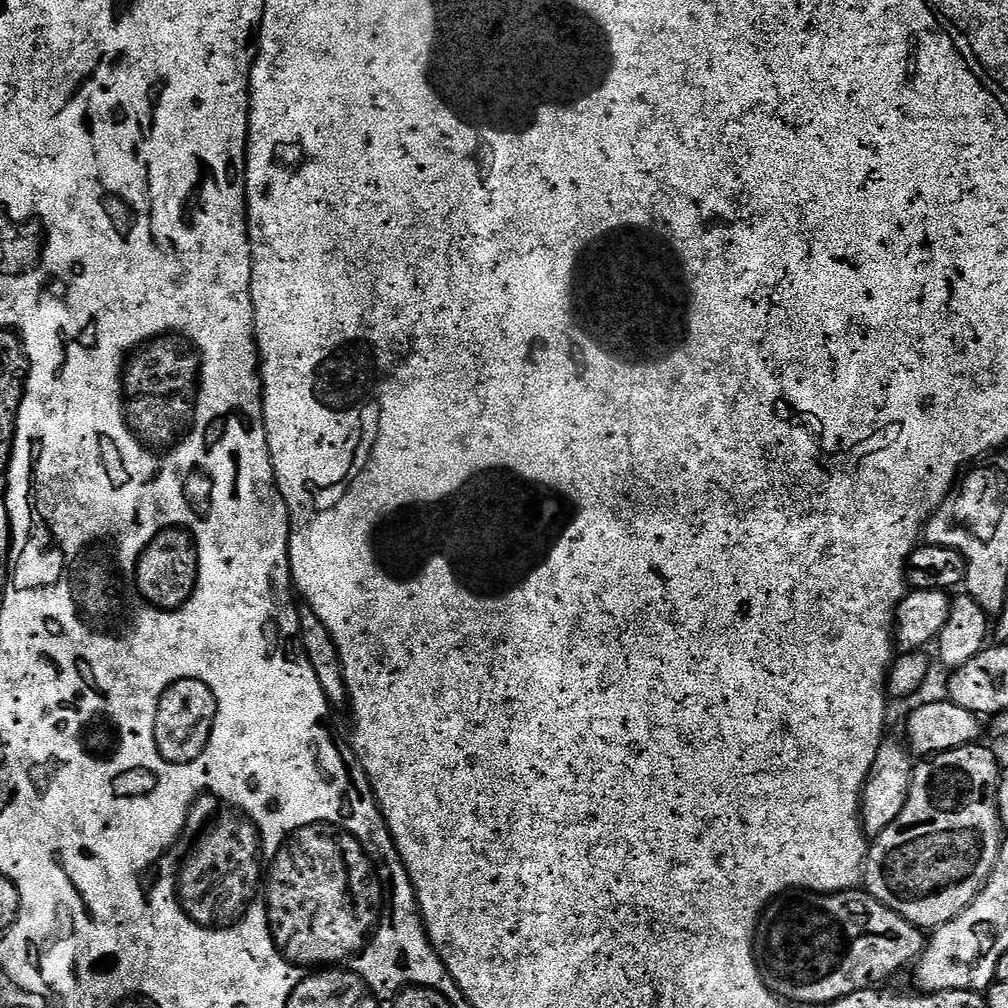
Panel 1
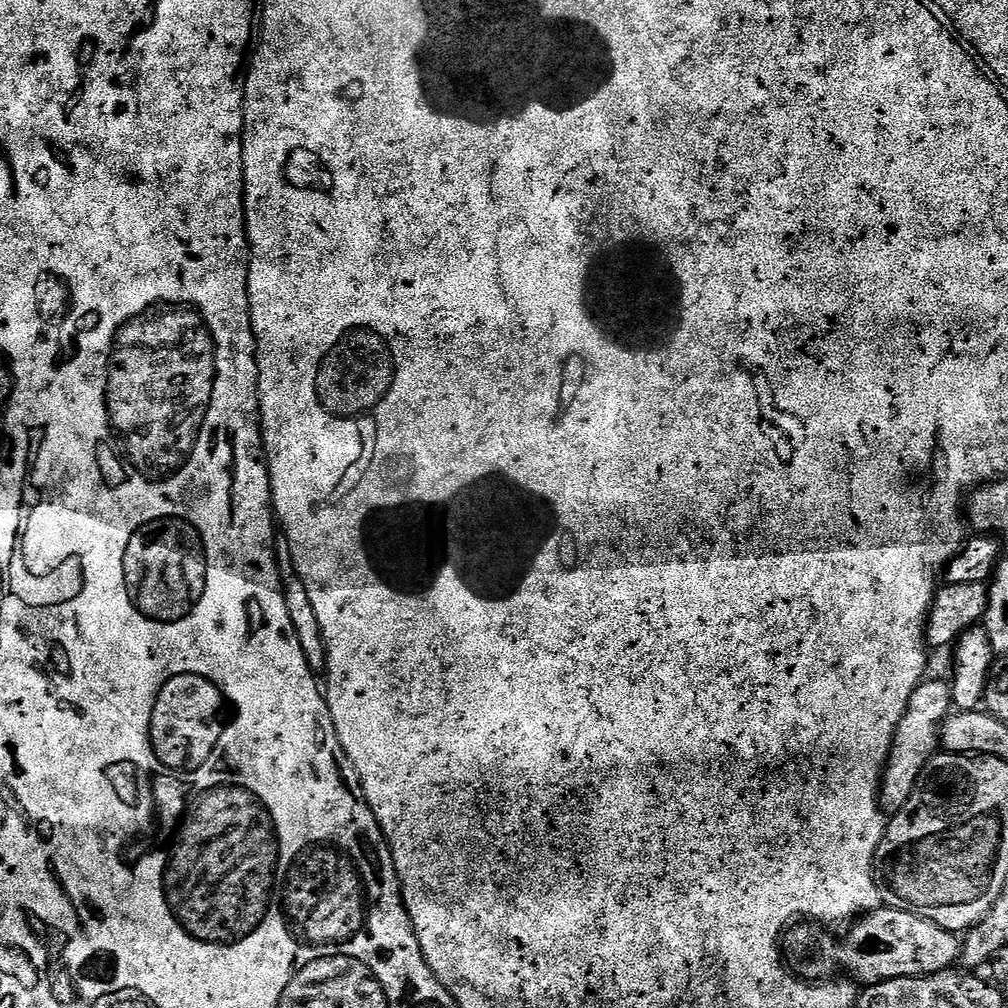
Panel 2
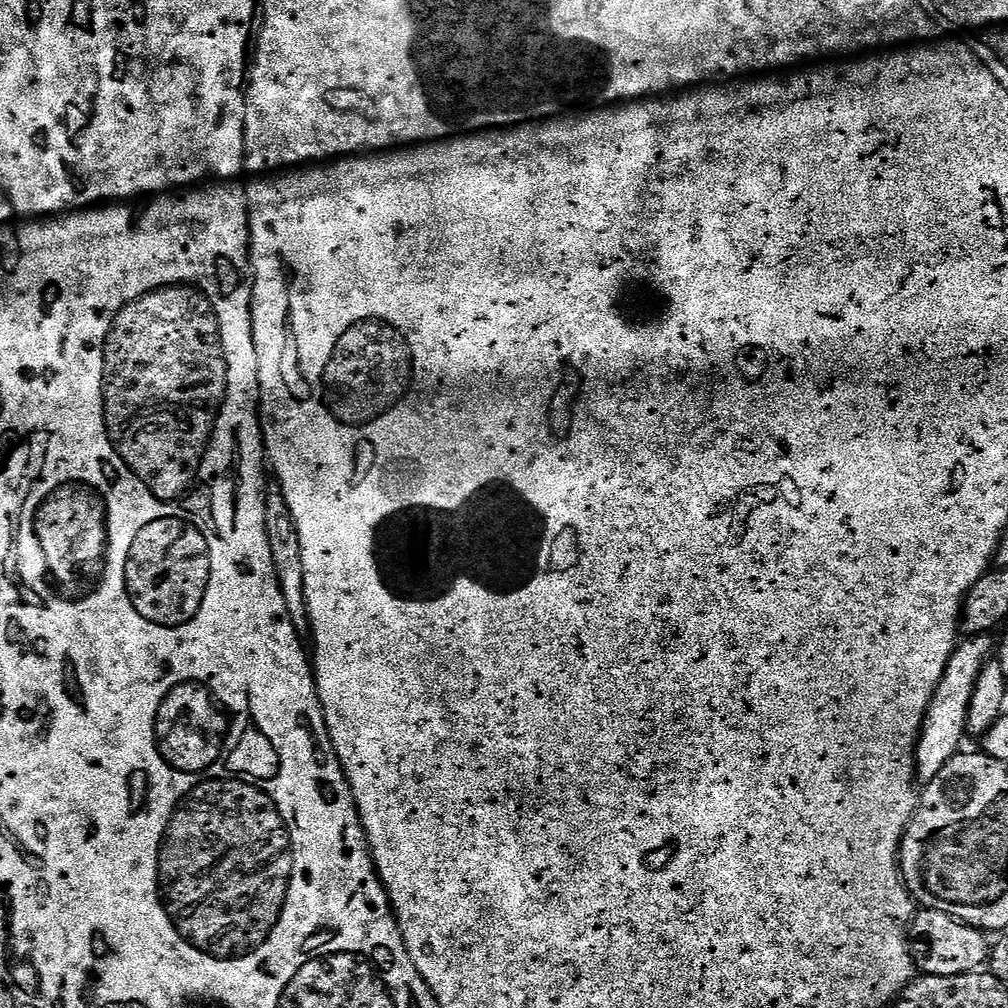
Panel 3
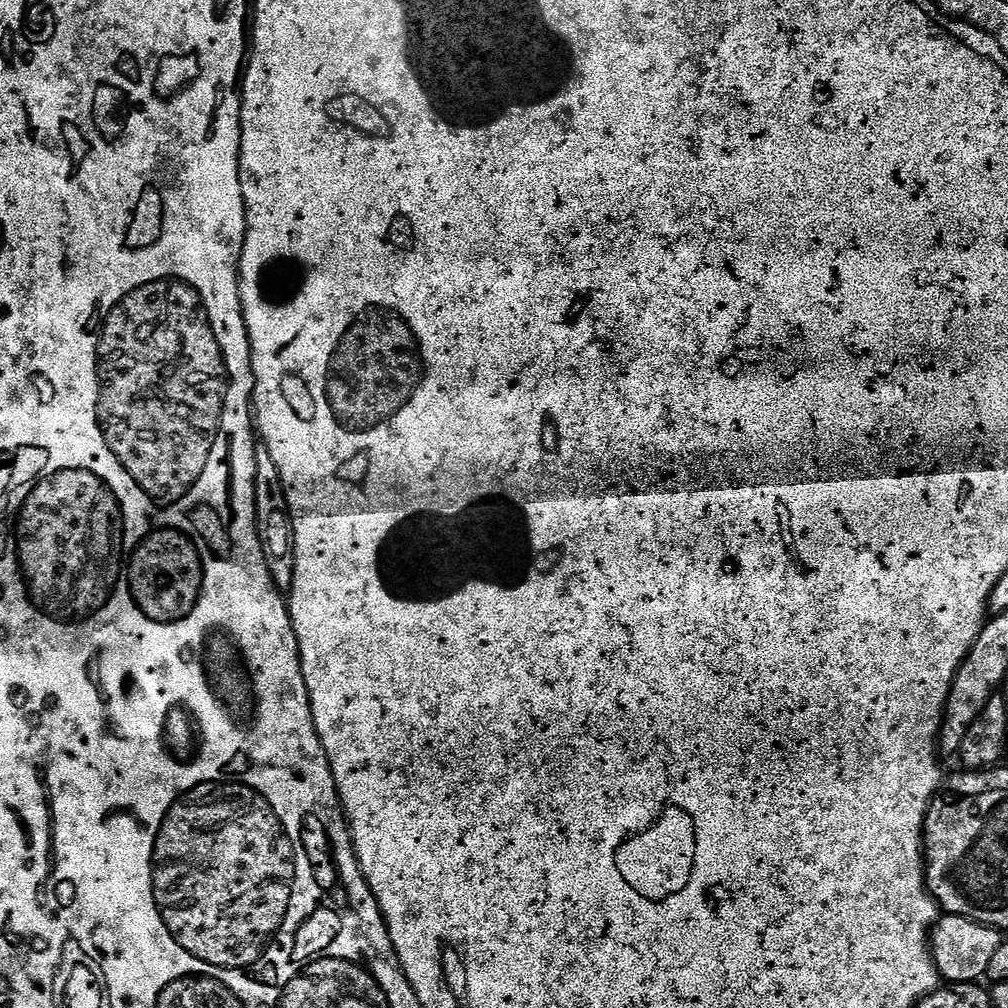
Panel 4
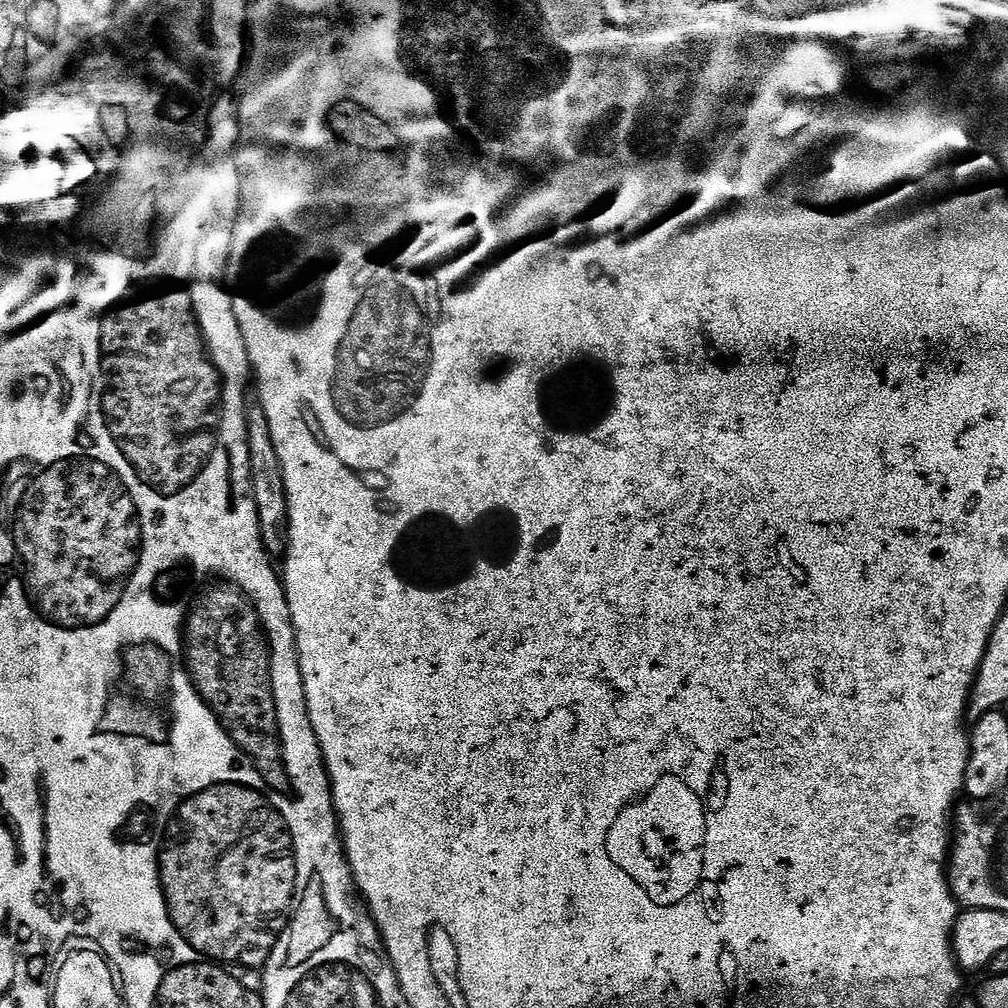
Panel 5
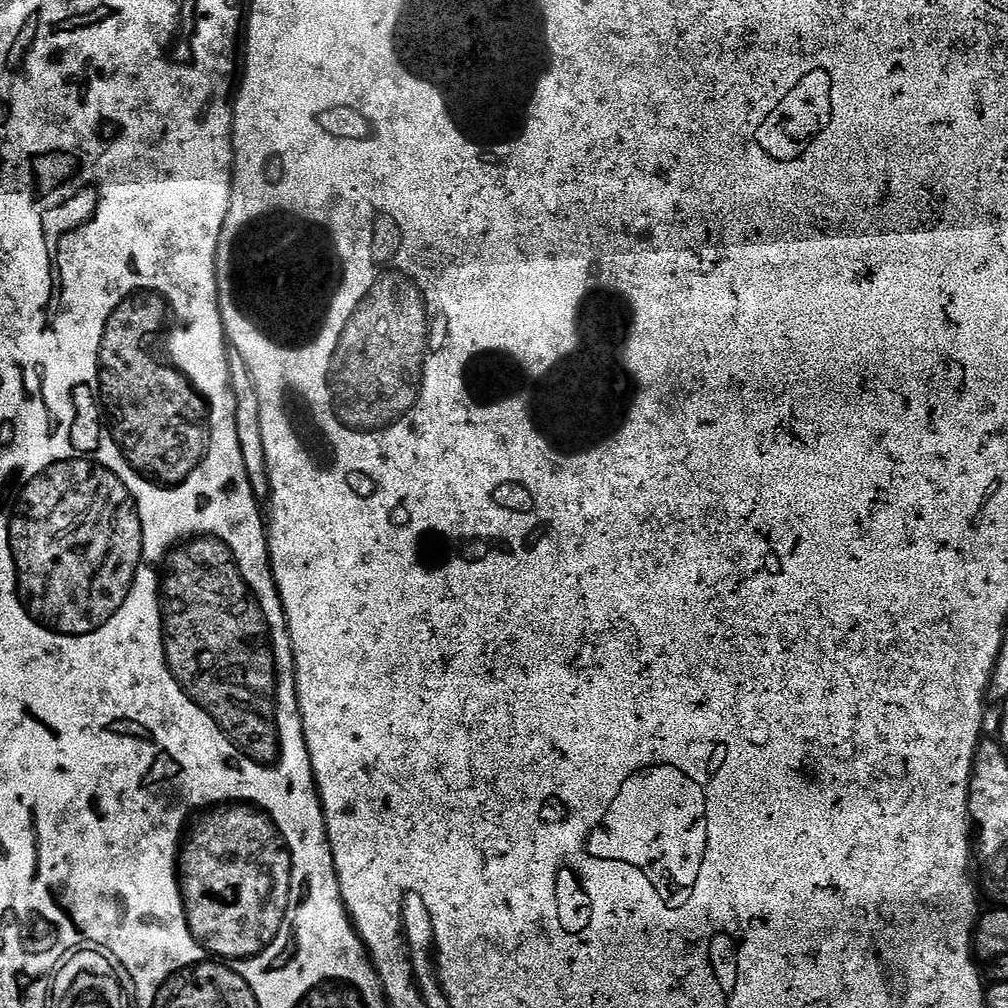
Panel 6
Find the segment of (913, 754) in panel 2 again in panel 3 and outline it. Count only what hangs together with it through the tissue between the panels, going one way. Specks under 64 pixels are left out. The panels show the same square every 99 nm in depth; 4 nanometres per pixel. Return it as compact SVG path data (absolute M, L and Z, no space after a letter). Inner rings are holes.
M991 635L970 636L961 639L948 660L944 673L930 695L927 708L920 721L919 735L916 738L914 753L914 772L921 781L927 782L950 762L950 758L961 751L960 739L965 739L964 719L968 713L968 702L972 697L972 687L981 668L989 663L994 652L994 640Z

